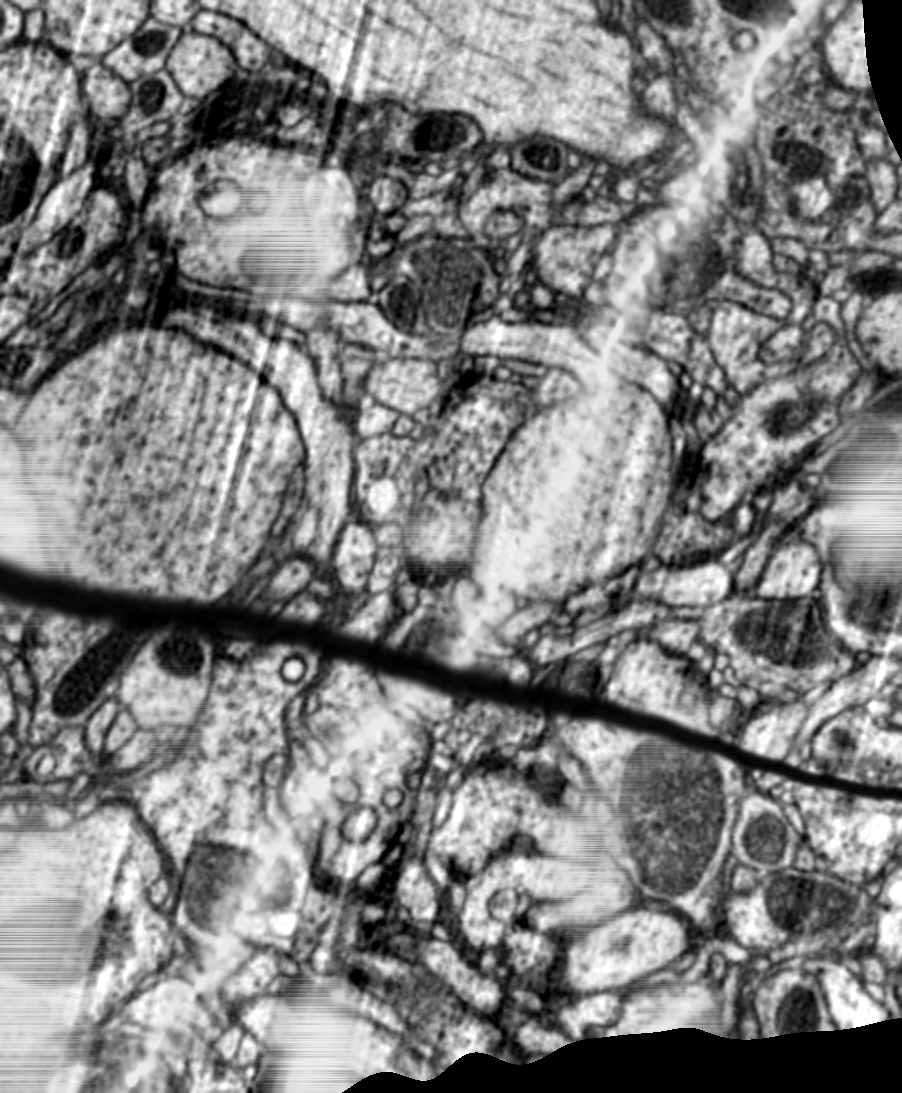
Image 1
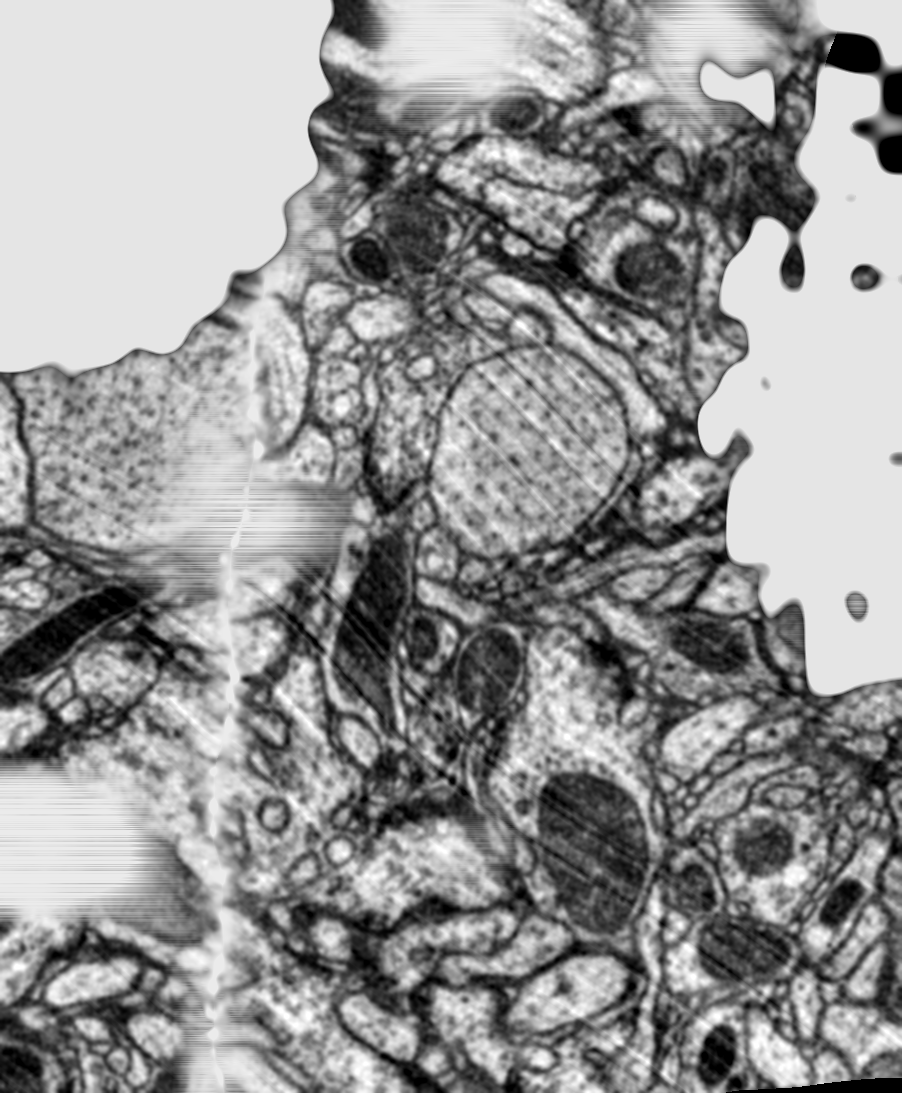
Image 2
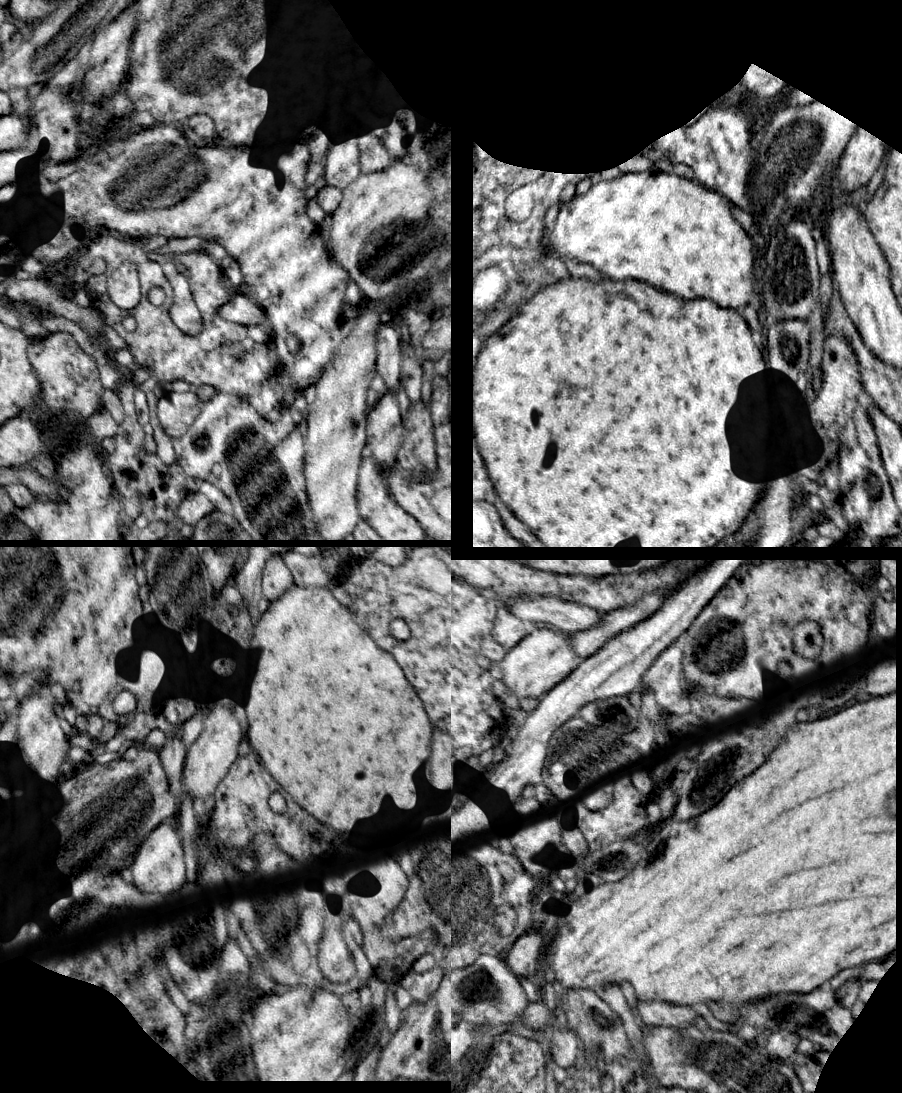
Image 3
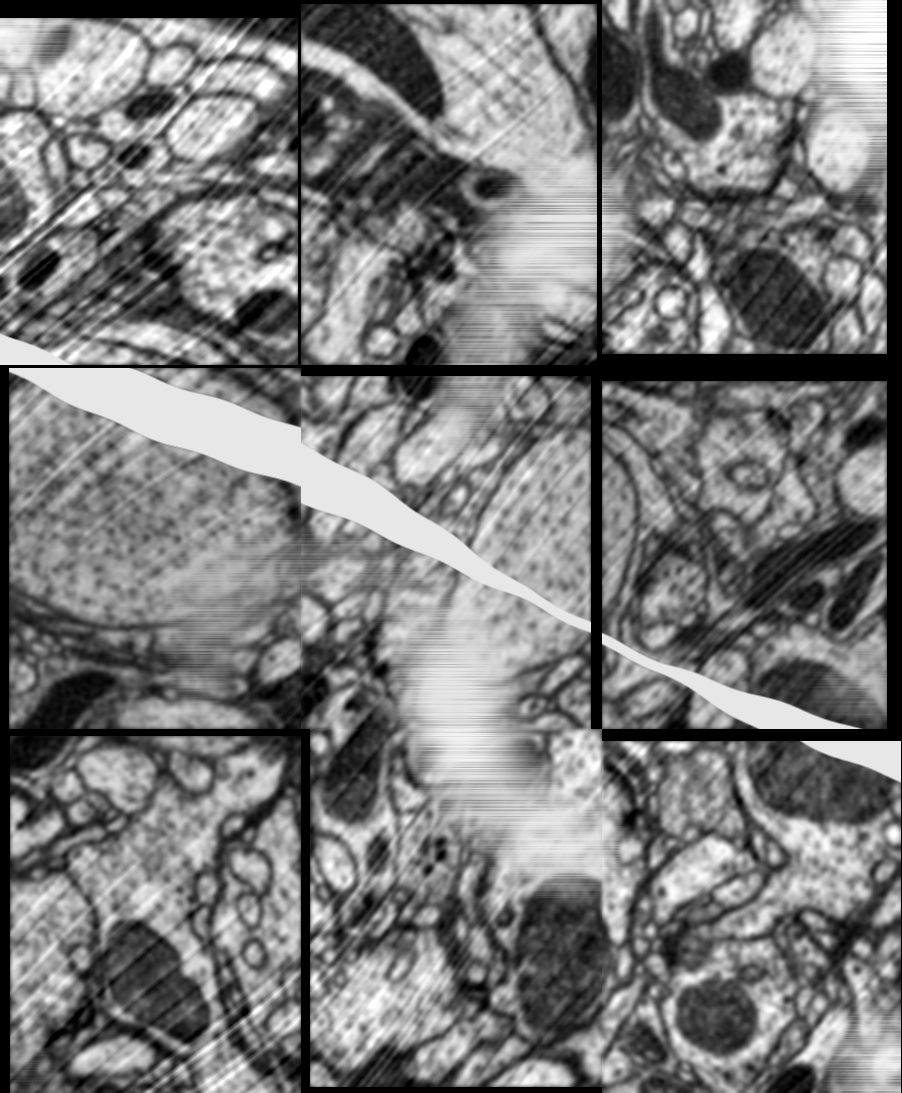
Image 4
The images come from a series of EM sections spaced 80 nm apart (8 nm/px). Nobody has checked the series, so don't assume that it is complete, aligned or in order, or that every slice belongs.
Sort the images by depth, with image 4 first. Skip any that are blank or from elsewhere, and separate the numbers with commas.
4, 2, 1, 3

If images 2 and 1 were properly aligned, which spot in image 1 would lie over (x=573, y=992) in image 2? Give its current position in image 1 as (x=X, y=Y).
(x=640, y=942)

